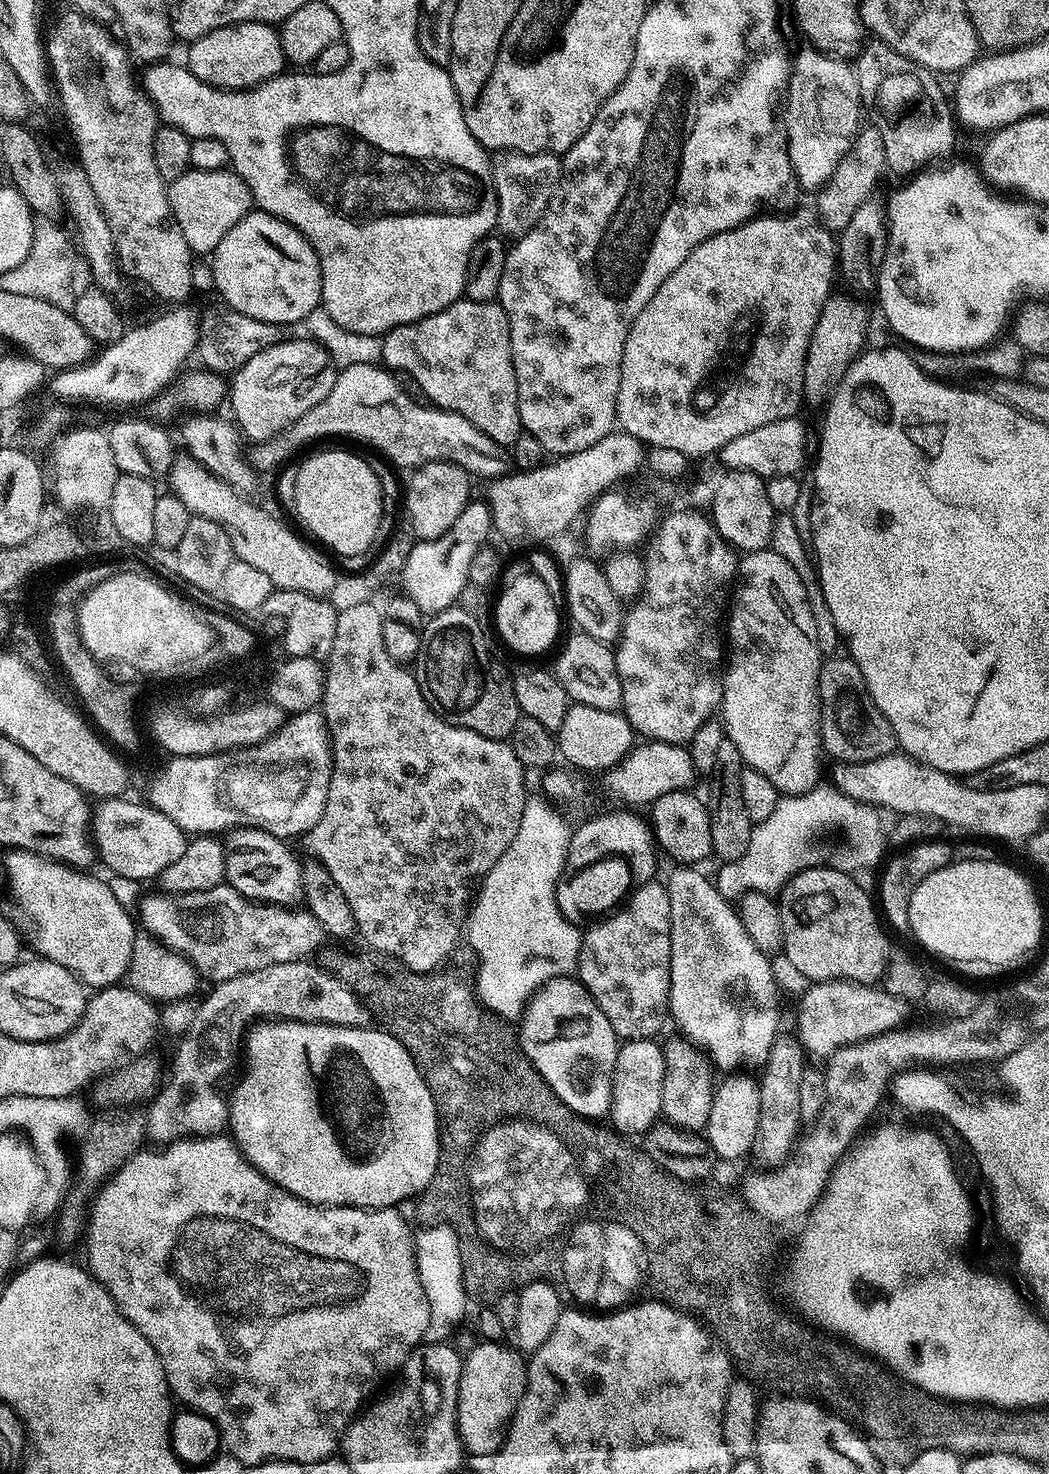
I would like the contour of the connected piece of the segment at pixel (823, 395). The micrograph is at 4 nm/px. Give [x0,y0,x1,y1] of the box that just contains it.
[803,295,869,405]

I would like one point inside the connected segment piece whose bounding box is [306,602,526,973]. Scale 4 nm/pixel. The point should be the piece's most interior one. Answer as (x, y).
(418, 811)

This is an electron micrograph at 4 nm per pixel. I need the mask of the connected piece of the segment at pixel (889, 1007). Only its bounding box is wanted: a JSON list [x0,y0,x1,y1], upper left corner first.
[796,980,909,1057]

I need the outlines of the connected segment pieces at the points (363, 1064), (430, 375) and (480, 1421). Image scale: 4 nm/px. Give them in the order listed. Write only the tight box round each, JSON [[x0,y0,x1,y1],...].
[[227,1018,442,1208],[382,298,522,446],[456,1342,528,1457]]

